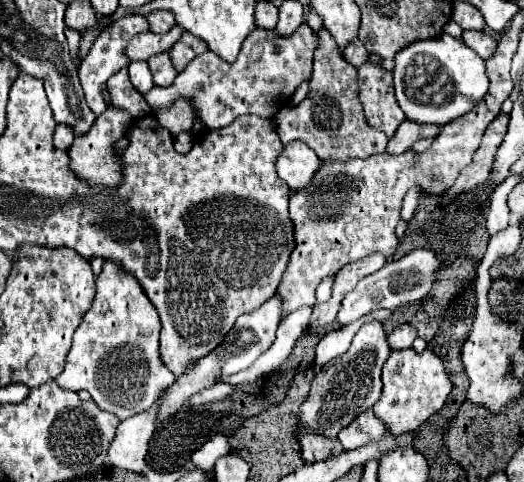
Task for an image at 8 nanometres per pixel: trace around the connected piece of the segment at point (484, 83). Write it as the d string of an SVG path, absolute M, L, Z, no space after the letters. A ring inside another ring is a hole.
M443 33L429 41L417 41L395 57L395 95L409 121L421 125L447 125L469 113L489 89L485 61L463 41Z

